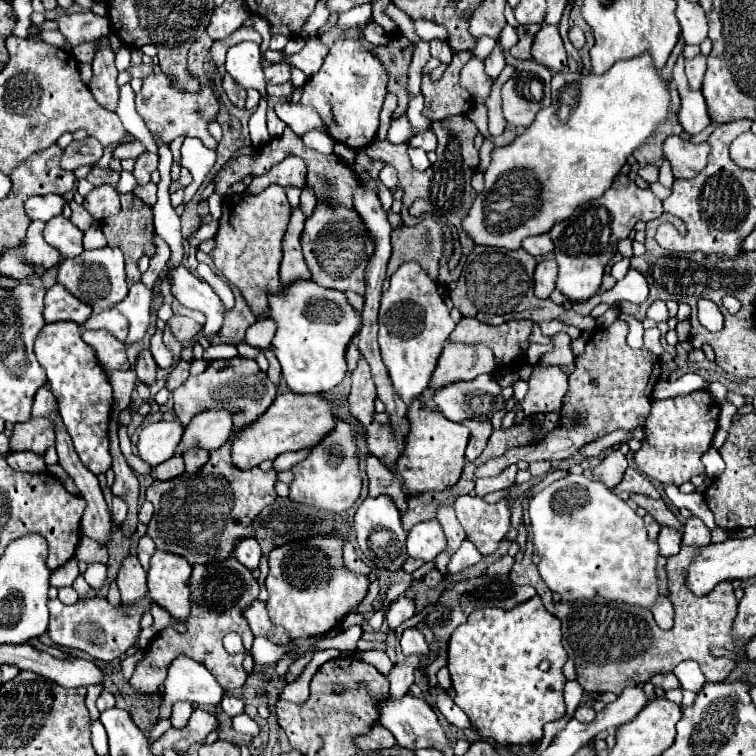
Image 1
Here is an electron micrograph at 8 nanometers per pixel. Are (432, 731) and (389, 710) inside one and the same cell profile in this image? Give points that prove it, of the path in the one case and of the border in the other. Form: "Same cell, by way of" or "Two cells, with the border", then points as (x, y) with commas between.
Same cell, by way of (413, 718)

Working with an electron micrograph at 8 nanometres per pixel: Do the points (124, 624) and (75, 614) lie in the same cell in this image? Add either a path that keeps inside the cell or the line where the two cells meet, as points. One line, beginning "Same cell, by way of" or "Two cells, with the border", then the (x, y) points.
Same cell, by way of (100, 619)

